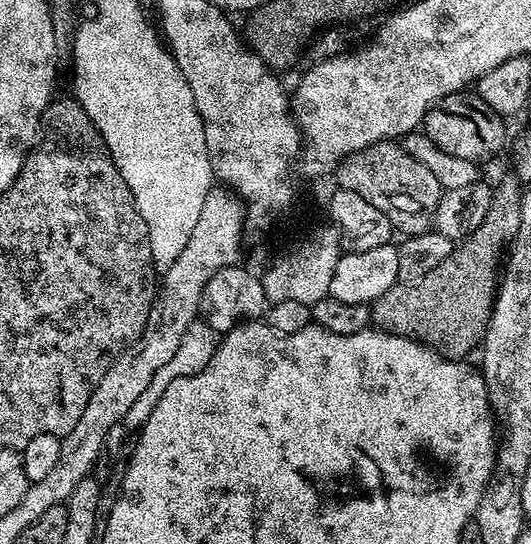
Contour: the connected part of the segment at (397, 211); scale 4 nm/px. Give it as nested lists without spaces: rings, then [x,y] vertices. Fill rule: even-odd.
[[[388,138],[379,141],[379,144],[383,156],[383,172],[367,174],[371,164],[357,162],[357,178],[343,178],[340,187],[345,191],[353,191],[377,210],[381,210],[389,218],[396,233],[403,232],[404,237],[421,235],[434,225],[437,204],[445,190],[427,167],[421,166],[417,158],[403,149],[402,143]]]

